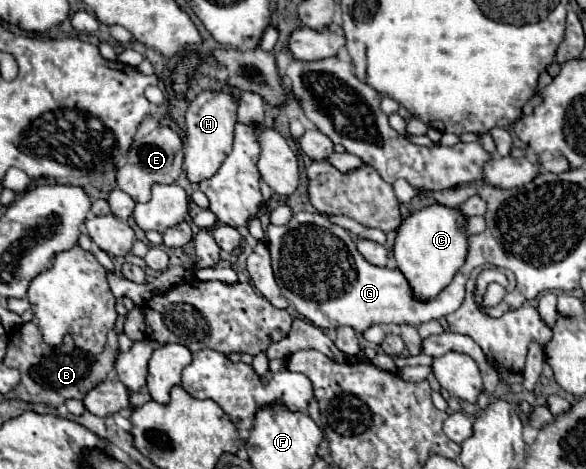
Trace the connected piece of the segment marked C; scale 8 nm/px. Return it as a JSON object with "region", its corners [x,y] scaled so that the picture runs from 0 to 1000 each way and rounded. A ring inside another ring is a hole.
{"region":[[[734,437],[686,471],[676,501],[672,552],[679,578],[693,591],[706,638],[737,642],[751,629],[758,612],[768,608],[775,582],[788,569],[788,557],[795,552],[795,531],[799,522],[792,463],[778,446],[765,446],[758,437]]]}

